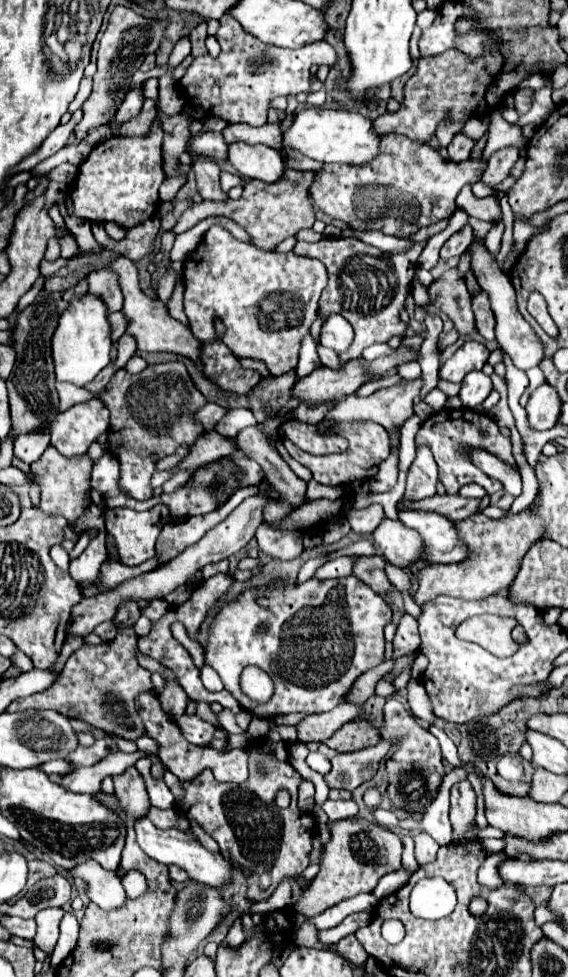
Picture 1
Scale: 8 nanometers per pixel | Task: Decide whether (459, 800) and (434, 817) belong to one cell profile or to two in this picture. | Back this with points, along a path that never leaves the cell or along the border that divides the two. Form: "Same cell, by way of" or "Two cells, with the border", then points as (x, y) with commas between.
Two cells, with the border (452, 843), (453, 827), (449, 818), (449, 800), (451, 795), (451, 788), (457, 782), (460, 782), (462, 779), (467, 779)

